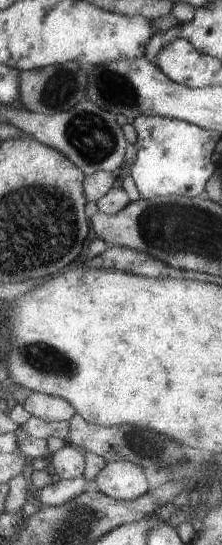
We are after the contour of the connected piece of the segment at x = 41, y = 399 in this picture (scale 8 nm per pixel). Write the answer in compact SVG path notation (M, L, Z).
M41 392L28 395L23 405L32 416L46 422L69 421L77 413L68 401Z

